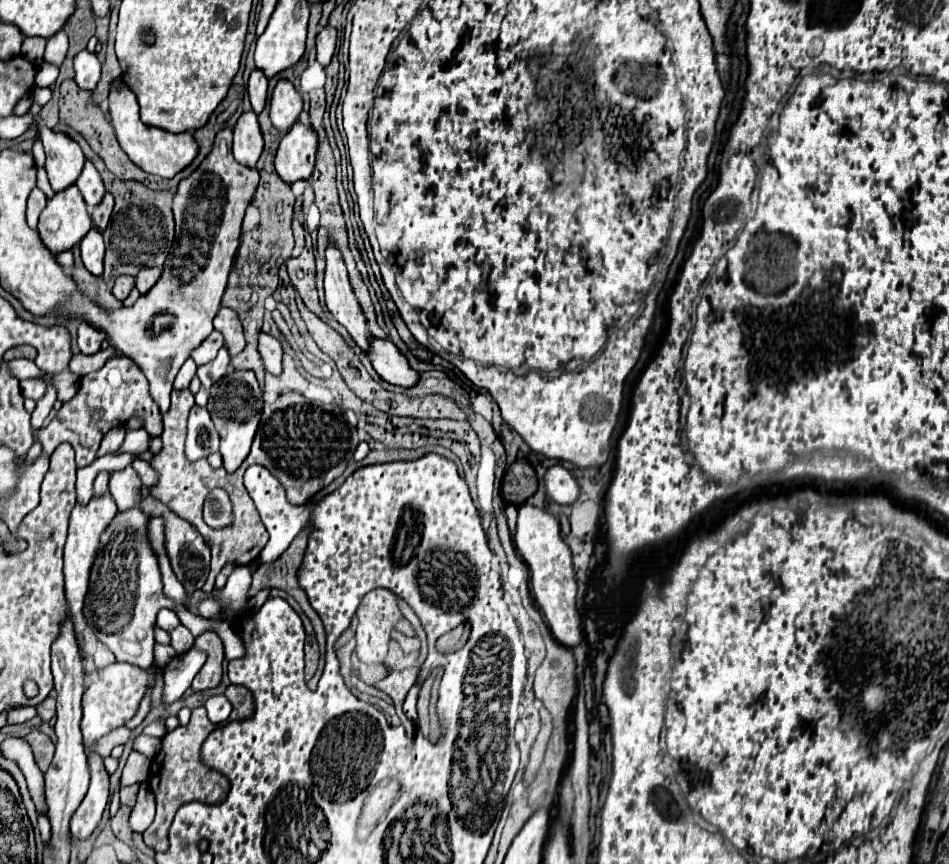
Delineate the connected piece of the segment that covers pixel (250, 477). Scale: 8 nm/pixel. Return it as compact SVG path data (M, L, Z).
M427 454L415 462L389 462L359 468L335 492L325 496L317 506L311 502L305 506L289 504L285 498L285 490L281 488L281 482L263 466L247 468L245 488L255 502L265 528L269 530L269 540L259 555L261 563L277 560L303 528L303 514L311 514L313 530L309 536L303 566L299 570L299 584L307 592L313 610L319 614L325 626L329 648L333 648L341 632L349 628L361 598L375 588L387 588L393 590L393 594L399 594L399 598L403 598L415 610L423 626L425 618L433 618L433 630L425 630L429 640L427 660L421 666L417 684L409 690L403 704L405 716L413 722L419 686L429 676L431 668L439 662L435 640L443 636L447 630L453 630L457 626L457 618L473 618L473 614L477 614L477 618L485 618L489 610L493 610L493 614L497 614L497 610L509 610L509 606L501 606L501 578L491 564L493 552L487 546L487 538L481 528L481 518L469 496L469 488L465 480L457 474L457 466L443 456Z

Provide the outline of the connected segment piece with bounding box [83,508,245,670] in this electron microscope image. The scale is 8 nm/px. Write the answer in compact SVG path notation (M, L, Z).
M131 508L127 512L117 512L117 518L105 528L101 534L101 546L97 558L93 562L93 572L89 578L89 594L85 600L85 620L93 628L95 636L115 654L117 662L129 662L147 670L153 664L153 646L155 646L155 616L163 608L173 610L180 622L195 636L205 630L213 630L219 634L225 646L225 658L237 660L245 656L245 646L228 620L205 620L192 614L187 608L169 602L163 594L159 562L149 546L147 536L149 516L139 508Z

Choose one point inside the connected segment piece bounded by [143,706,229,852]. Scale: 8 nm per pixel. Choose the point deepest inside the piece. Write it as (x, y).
(177, 776)

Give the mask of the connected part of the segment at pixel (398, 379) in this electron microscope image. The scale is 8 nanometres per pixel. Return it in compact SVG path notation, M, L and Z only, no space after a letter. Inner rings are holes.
M371 338L371 350L367 352L367 356L381 380L401 388L413 388L419 382L419 374L409 366L407 358L389 340Z

